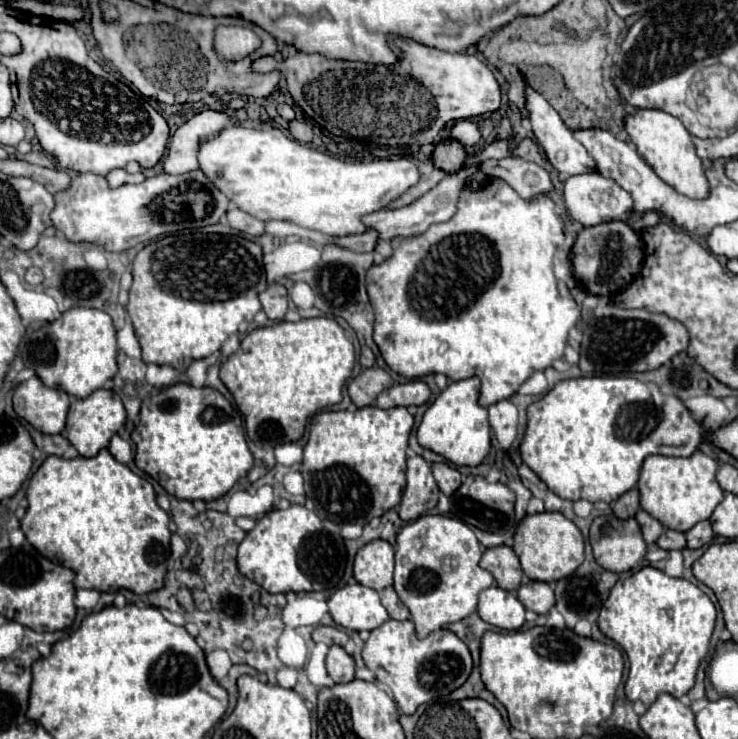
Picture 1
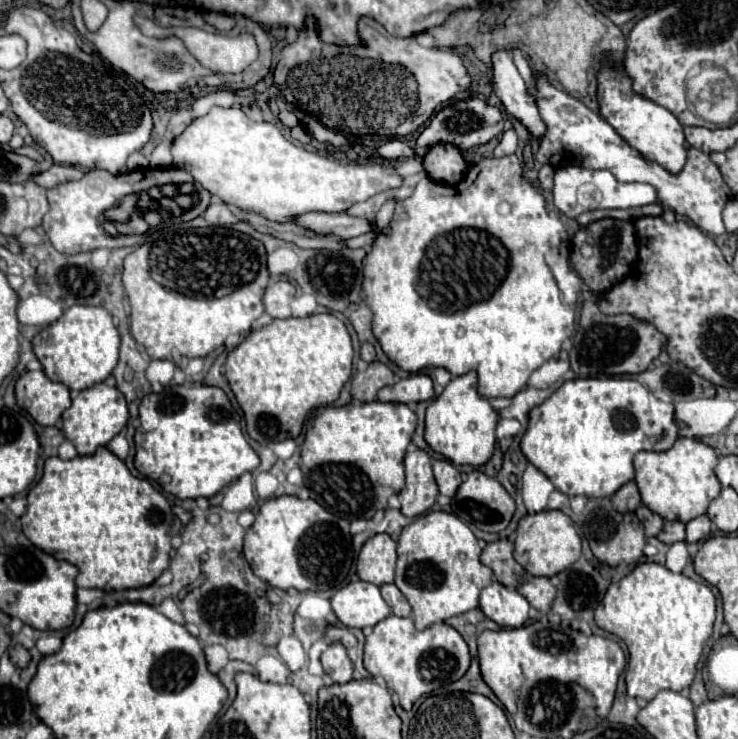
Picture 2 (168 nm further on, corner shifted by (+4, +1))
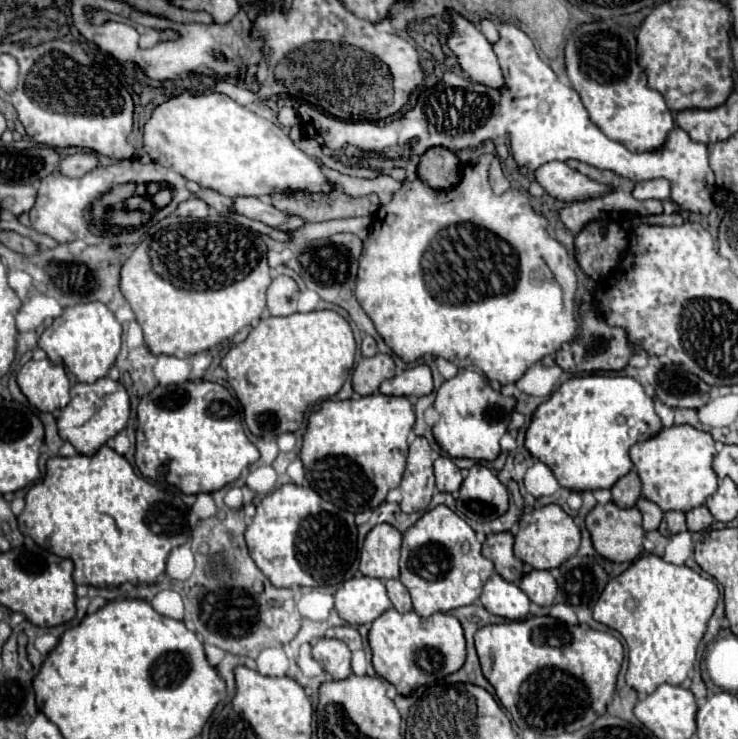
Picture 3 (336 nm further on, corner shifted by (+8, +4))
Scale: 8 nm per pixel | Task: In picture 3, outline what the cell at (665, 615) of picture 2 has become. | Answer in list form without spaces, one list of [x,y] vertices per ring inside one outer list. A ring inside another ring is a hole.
[[[691,533],[673,535],[663,555],[665,561],[657,555],[639,557],[627,571],[607,583],[593,609],[593,617],[599,623],[619,631],[627,641],[627,685],[637,693],[649,695],[663,683],[681,685],[695,665],[697,647],[717,605],[719,589],[713,581],[683,565],[691,553]]]

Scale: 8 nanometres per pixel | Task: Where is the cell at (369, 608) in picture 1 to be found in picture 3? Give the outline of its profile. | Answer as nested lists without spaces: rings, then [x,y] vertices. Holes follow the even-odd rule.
[[[357,575],[345,581],[335,593],[335,609],[349,625],[371,623],[389,607],[391,599],[381,579]]]

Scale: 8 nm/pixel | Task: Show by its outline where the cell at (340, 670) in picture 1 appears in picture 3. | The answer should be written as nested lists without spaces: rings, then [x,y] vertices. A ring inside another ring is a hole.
[[[319,639],[311,647],[313,659],[335,679],[347,679],[351,671],[351,651],[339,639]]]

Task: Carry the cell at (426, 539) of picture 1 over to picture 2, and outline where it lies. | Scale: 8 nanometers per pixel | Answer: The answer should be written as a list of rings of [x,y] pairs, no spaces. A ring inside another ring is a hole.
[[[427,512],[425,516],[419,516],[415,522],[405,526],[397,542],[397,554],[399,558],[395,568],[395,586],[403,592],[403,596],[411,604],[413,622],[415,622],[415,628],[419,630],[477,608],[479,592],[493,580],[491,568],[479,562],[481,548],[477,544],[475,534],[457,516],[447,512]]]

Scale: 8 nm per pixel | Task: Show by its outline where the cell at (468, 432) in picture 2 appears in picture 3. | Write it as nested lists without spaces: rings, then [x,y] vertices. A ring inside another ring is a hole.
[[[463,369],[453,379],[445,381],[437,391],[433,407],[441,417],[433,425],[433,435],[451,457],[493,461],[501,451],[499,439],[507,433],[507,425],[511,413],[515,411],[515,405],[517,399],[503,395],[499,389],[493,389],[485,375]]]

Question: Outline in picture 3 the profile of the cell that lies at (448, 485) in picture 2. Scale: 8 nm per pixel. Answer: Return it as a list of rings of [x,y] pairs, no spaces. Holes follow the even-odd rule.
[[[449,457],[435,459],[435,479],[437,479],[437,489],[445,493],[457,493],[463,483],[461,469]]]

